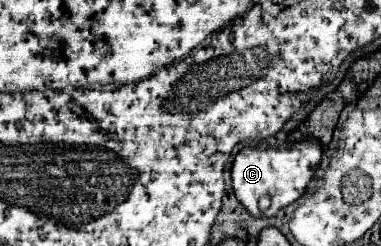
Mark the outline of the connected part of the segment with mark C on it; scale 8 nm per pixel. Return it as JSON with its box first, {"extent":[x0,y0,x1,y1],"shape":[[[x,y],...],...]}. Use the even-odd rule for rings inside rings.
{"extent":[232,139,322,217],"shape":[[[316,139],[302,141],[296,145],[282,145],[282,147],[260,147],[260,149],[242,149],[234,163],[232,163],[232,189],[236,199],[252,213],[252,217],[272,217],[286,205],[294,203],[306,193],[308,183],[312,181],[316,169],[322,161],[322,149]],[[262,195],[270,197],[270,207],[266,211],[258,209],[258,199]]]}

